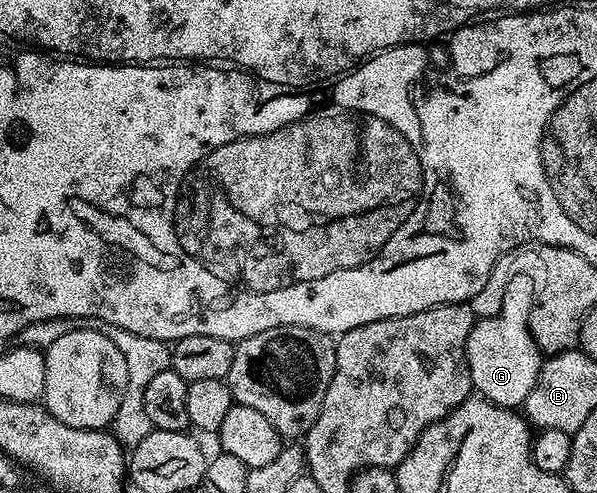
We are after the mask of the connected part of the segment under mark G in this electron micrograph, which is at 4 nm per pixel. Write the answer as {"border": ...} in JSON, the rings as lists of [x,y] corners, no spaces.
{"border":[[[515,273],[505,286],[505,295],[502,296],[501,308],[493,317],[480,318],[466,340],[465,366],[470,372],[471,385],[480,397],[497,406],[506,406],[508,409],[522,407],[533,390],[537,376],[543,363],[543,354],[532,338],[528,328],[529,312],[533,306],[533,280],[525,273]]]}

